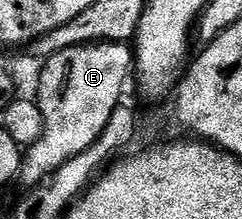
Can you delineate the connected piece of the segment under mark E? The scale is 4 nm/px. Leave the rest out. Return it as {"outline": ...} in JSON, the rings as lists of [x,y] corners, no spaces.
{"outline":[[[99,43],[83,47],[63,49],[63,53],[55,53],[50,59],[44,60],[41,71],[41,80],[37,83],[35,102],[43,113],[43,133],[39,141],[35,141],[24,152],[19,172],[20,182],[26,183],[26,188],[32,189],[42,183],[49,176],[56,173],[59,168],[71,157],[83,153],[107,129],[107,121],[111,121],[111,113],[122,106],[121,94],[125,91],[125,82],[129,79],[129,71],[134,70],[135,55],[123,43]]]}

